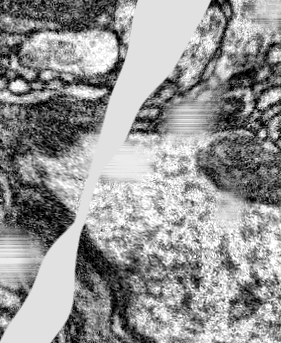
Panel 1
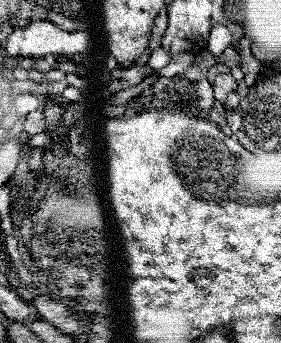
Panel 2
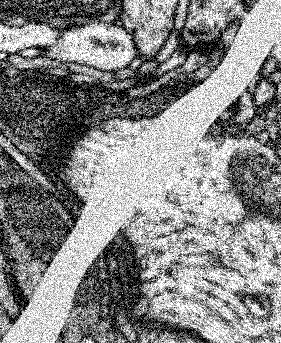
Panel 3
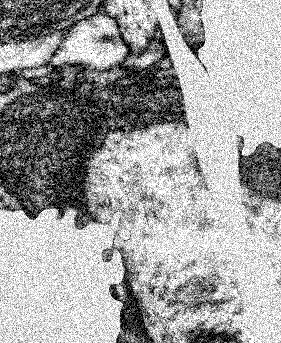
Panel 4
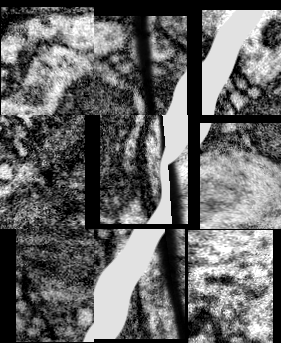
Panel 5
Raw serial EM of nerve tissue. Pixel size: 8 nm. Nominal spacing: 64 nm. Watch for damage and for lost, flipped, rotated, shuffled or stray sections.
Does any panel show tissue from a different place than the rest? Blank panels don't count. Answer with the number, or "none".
none

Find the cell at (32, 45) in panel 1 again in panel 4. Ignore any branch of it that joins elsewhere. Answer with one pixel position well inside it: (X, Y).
(97, 39)

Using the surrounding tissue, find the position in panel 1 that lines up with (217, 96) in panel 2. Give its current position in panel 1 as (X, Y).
(258, 105)

